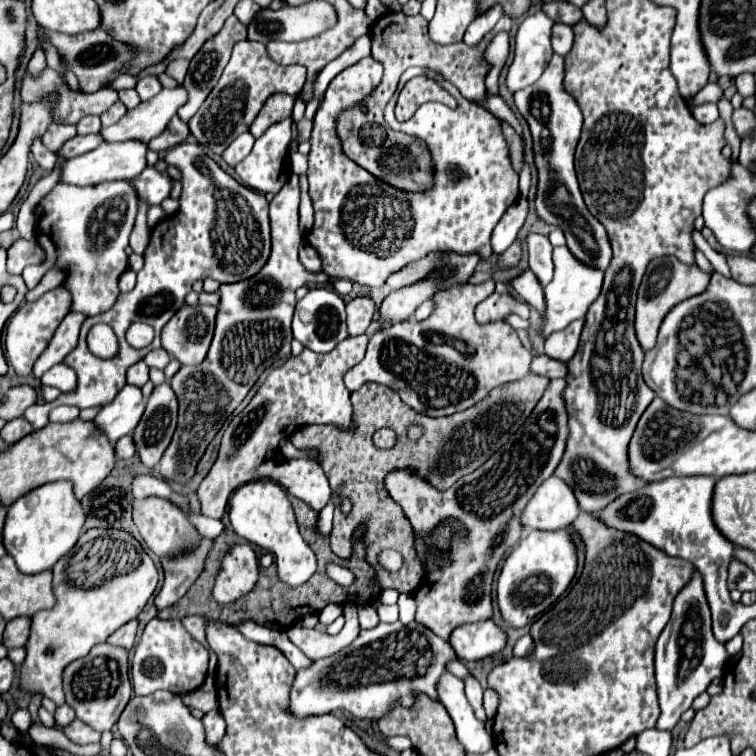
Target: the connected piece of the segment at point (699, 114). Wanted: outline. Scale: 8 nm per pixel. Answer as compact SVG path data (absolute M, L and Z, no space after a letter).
M703 104L693 108L693 116L699 120L699 124L713 124L719 114L717 114L717 104Z

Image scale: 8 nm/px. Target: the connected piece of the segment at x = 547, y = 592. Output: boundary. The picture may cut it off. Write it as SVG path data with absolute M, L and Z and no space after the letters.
M533 530L525 534L513 552L507 556L499 582L497 582L497 602L499 610L515 628L523 628L535 620L535 616L543 614L551 608L559 596L569 588L577 574L577 546L571 538L569 530L541 532Z

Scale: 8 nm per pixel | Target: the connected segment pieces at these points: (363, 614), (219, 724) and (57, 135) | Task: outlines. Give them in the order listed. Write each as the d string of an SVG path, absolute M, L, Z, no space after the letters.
M373 606L369 608L359 608L359 622L361 622L361 628L373 628L379 624L379 618L377 618L377 612Z
M219 710L207 712L205 718L203 718L203 726L205 726L205 732L207 732L207 740L211 744L221 742L221 738L225 736L225 718L221 716Z
M53 122L49 126L49 130L45 132L43 136L43 146L51 152L57 152L61 148L61 144L65 144L69 138L73 138L77 132L75 132L75 126L65 126L65 124L59 124L59 122Z

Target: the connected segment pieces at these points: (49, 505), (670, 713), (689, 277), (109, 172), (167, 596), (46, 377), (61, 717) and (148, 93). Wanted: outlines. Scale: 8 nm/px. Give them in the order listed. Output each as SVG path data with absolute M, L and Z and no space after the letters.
M67 480L49 482L35 488L33 492L27 492L9 506L3 544L23 574L39 574L53 568L61 556L71 552L81 536L83 524L85 512L81 502L73 496L73 484Z
M693 572L691 580L677 594L673 602L673 614L665 630L661 632L655 648L655 678L657 678L657 694L661 716L657 726L673 728L679 722L679 716L689 710L691 702L703 694L709 682L723 674L729 654L725 646L715 640L711 632L711 612L705 596L701 572Z
M663 256L663 258L655 258L649 262L645 276L641 280L639 286L639 294L637 294L637 318L635 318L635 330L637 330L637 340L641 342L643 350L649 350L655 346L657 340L657 330L661 320L665 318L665 314L681 300L691 298L695 294L701 294L707 284L709 284L711 274L703 272L697 264L683 264L679 262L675 256Z
M137 140L103 142L101 146L87 152L85 156L77 156L77 158L67 160L63 164L61 182L75 184L75 186L91 186L91 184L99 184L105 180L131 180L131 178L139 176L143 172L143 168L147 166L145 154L147 154L145 142L137 142Z
M203 538L197 552L189 552L187 556L179 556L173 560L161 560L163 570L165 570L165 582L163 582L161 592L155 596L157 608L167 608L167 606L175 604L181 596L185 596L189 586L201 574L203 562L205 562L209 550L211 550L211 540Z
M55 364L49 372L43 374L41 382L43 382L43 386L55 386L61 392L71 392L77 386L77 376L69 366Z
M67 704L59 706L57 712L55 712L55 720L57 720L57 724L61 724L61 726L71 724L71 722L75 720L75 712L73 712L73 708L69 708Z
M145 76L145 78L141 78L141 80L137 82L135 90L137 90L137 94L141 96L141 100L151 100L155 94L159 94L161 84L159 84L157 76Z

